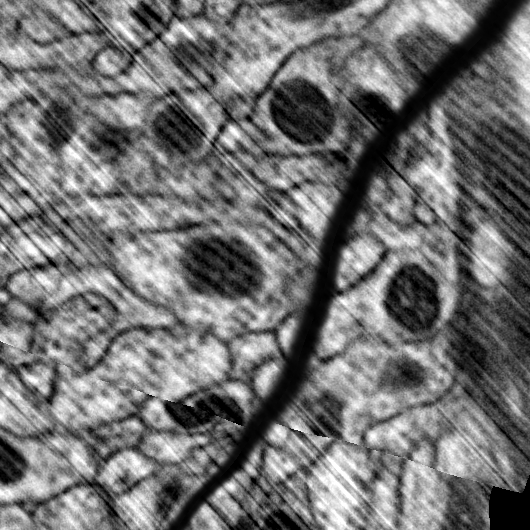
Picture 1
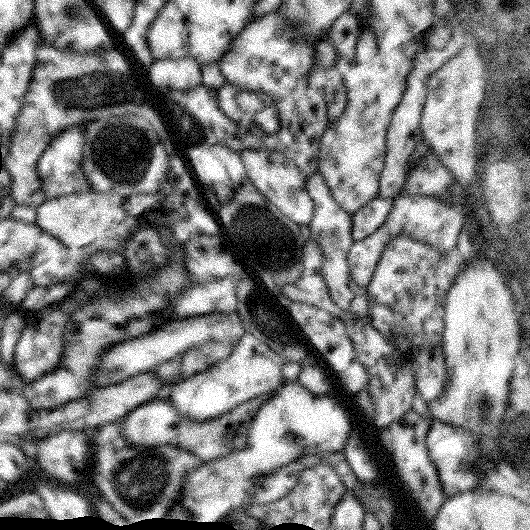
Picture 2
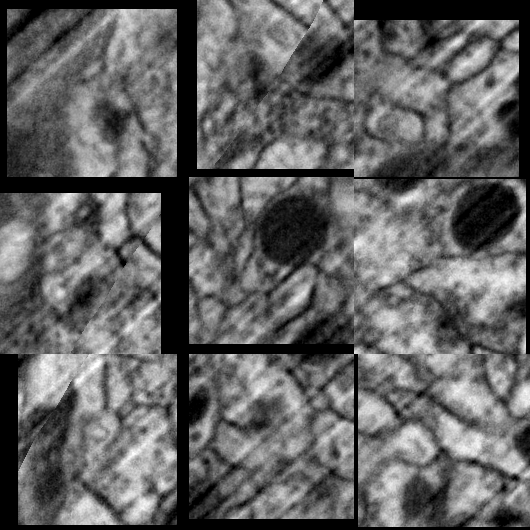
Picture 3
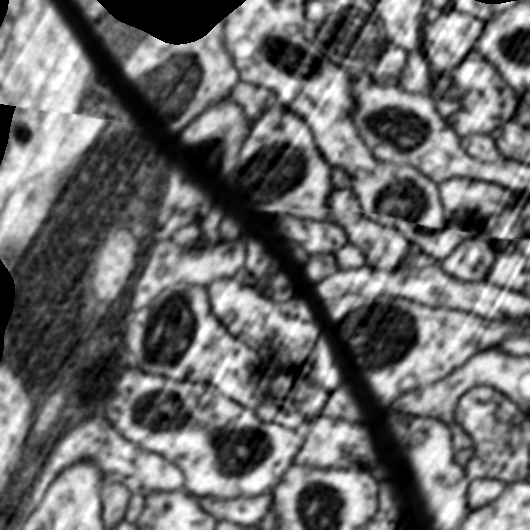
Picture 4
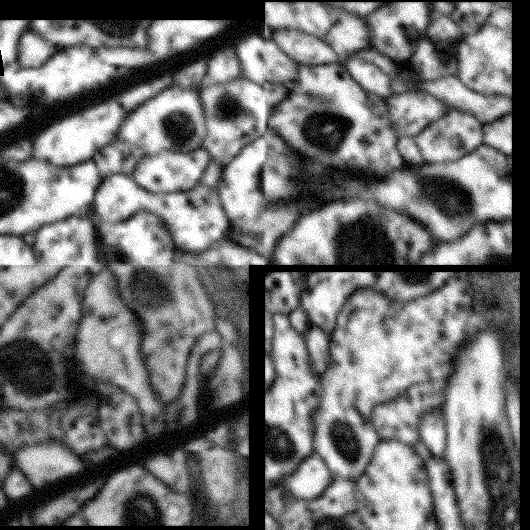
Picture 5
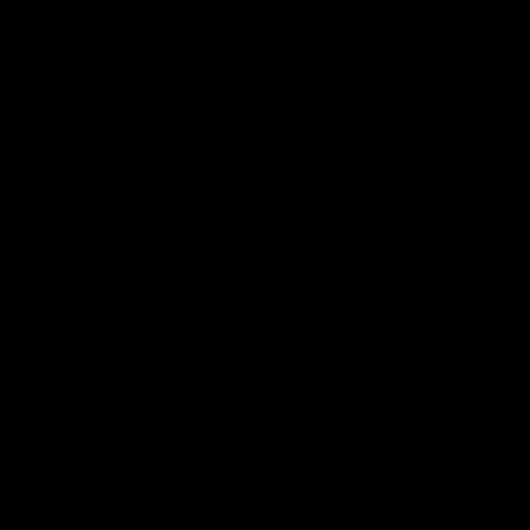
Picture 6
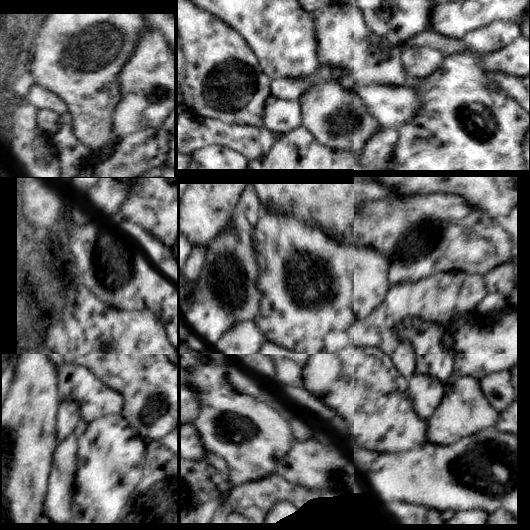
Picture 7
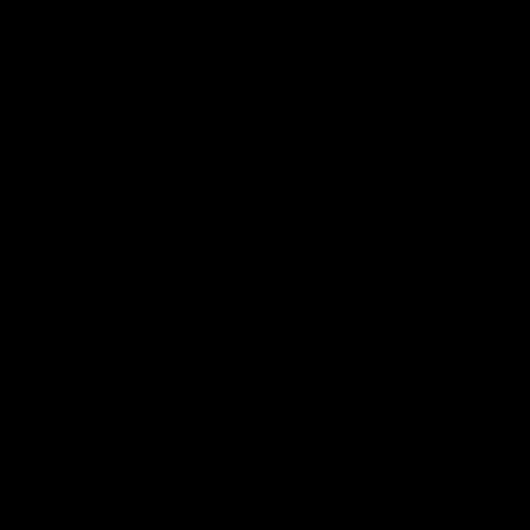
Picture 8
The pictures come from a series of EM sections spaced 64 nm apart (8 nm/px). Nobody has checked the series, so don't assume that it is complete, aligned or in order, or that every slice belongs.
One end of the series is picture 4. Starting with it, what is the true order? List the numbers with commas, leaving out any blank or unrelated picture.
4, 1, 7, 5, 3, 2

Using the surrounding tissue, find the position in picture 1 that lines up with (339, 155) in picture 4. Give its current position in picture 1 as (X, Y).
(245, 91)

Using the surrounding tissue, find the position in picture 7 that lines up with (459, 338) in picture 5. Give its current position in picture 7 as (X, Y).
(68, 334)

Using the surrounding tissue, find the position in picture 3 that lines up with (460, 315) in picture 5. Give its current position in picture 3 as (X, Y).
(44, 350)

